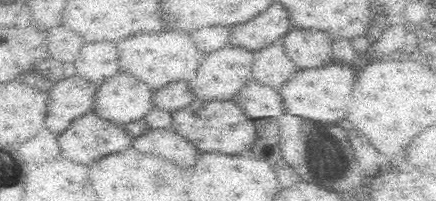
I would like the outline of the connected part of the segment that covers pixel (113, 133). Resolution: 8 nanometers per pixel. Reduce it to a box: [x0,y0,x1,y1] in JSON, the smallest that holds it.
[58,111,134,163]

